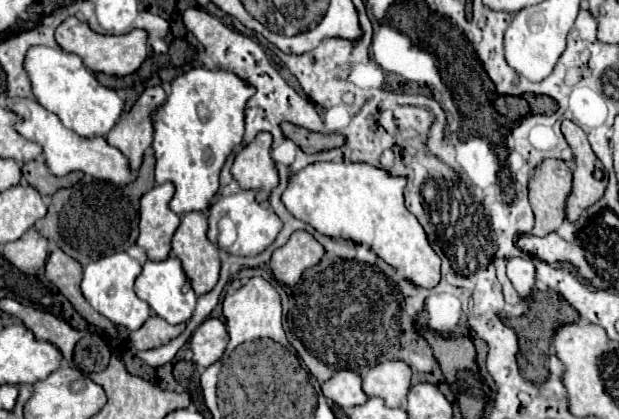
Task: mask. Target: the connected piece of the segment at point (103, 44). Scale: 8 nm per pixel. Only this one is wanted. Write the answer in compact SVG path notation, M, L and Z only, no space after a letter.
M74 16L66 18L58 28L56 28L56 42L64 52L78 54L92 72L104 72L104 74L114 74L114 76L128 76L140 68L144 58L148 56L146 48L146 32L144 30L132 30L122 36L104 36L96 34L88 28L88 24L80 24Z

